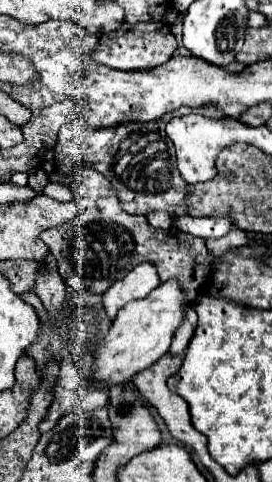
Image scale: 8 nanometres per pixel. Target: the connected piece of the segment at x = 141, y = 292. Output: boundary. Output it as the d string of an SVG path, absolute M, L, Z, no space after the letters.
M136 265L136 269L132 269L124 279L116 281L102 297L102 305L104 311L110 319L116 317L116 313L128 303L128 301L136 301L146 297L152 289L156 289L160 285L158 273L154 265Z

